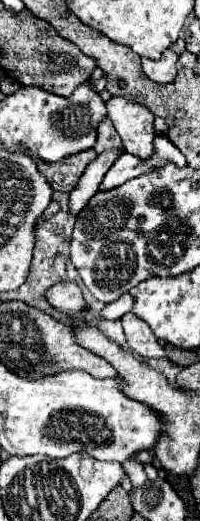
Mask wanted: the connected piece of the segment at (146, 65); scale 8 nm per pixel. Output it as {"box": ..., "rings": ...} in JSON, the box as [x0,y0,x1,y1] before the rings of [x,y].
{"box":[143,48,179,82],"rings":[[[171,48],[167,52],[163,52],[163,56],[159,60],[147,60],[143,58],[143,72],[153,80],[153,82],[171,82],[177,76],[177,58],[179,54],[175,54]]]}

